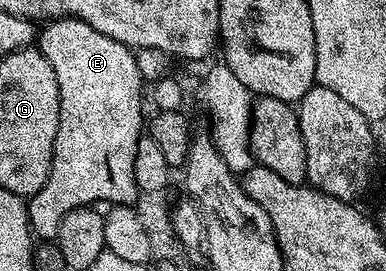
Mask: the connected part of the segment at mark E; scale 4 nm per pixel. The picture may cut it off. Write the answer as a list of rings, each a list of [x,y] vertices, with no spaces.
[[[72,16],[49,20],[39,29],[38,47],[41,54],[54,66],[60,91],[60,121],[58,134],[54,138],[52,165],[48,181],[28,201],[28,217],[40,218],[42,228],[35,229],[39,241],[54,240],[57,229],[62,226],[62,218],[75,208],[95,205],[96,196],[108,200],[109,205],[135,205],[138,189],[134,182],[134,154],[146,124],[144,108],[140,105],[140,91],[146,88],[145,81],[138,74],[138,62],[133,49],[106,34],[98,34],[94,26],[76,20]]]

